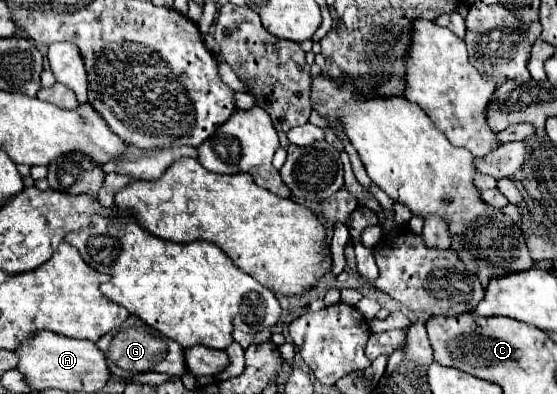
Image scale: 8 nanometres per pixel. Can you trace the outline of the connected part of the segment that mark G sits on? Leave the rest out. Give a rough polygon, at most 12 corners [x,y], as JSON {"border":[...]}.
{"border":[[130,317],[98,339],[112,375],[186,375],[184,347]]}

